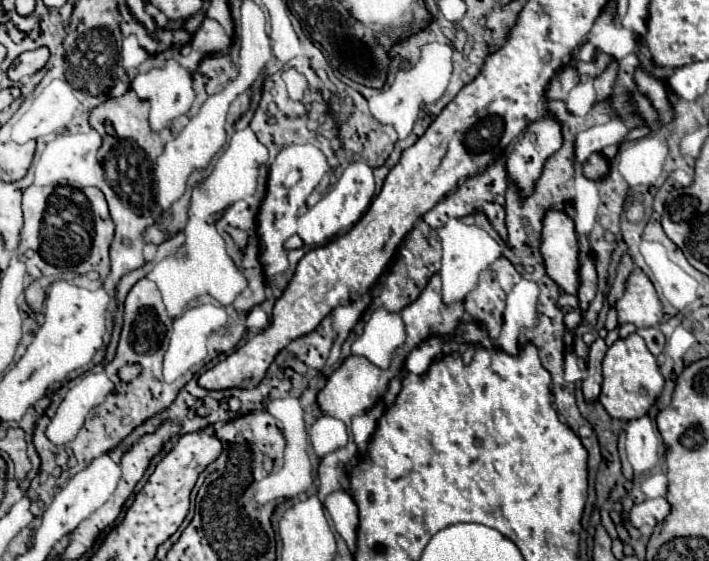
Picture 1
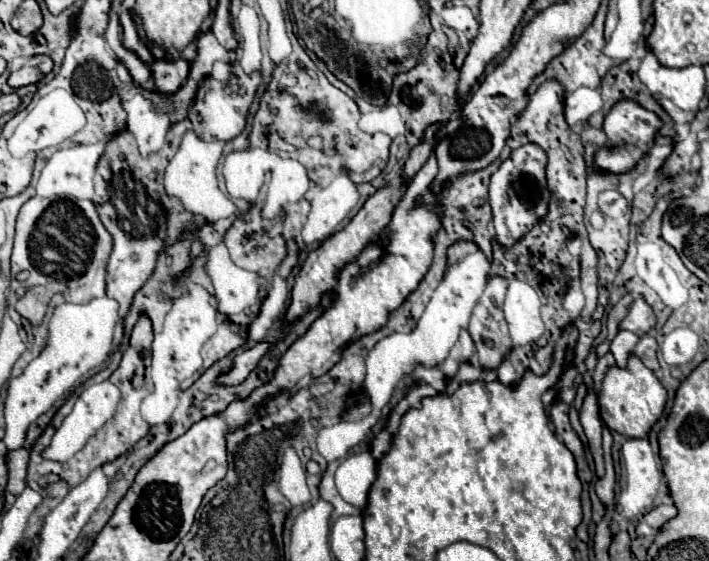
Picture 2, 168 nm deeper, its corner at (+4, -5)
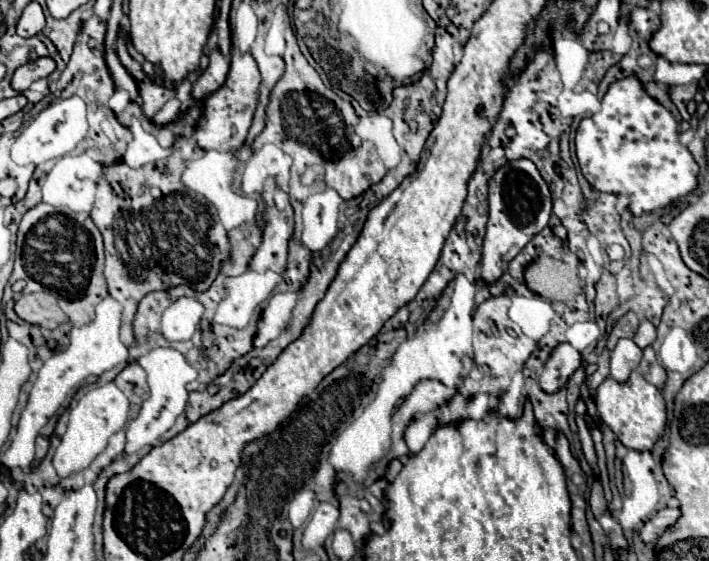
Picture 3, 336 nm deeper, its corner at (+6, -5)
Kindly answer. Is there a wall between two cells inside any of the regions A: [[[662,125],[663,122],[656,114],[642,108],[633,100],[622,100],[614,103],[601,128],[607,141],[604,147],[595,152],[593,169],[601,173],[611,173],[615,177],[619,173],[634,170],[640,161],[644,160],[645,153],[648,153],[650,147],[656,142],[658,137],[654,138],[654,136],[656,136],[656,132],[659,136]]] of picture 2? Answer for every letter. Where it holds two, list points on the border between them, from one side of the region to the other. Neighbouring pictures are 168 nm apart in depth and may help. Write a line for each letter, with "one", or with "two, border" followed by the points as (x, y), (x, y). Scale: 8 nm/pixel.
A: one

